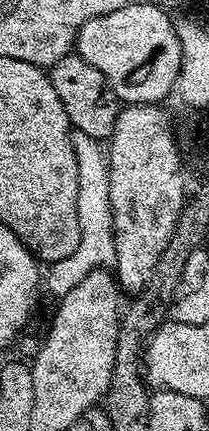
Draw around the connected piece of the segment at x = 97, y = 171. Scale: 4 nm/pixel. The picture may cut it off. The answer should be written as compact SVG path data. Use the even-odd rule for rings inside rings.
M105 156L99 158L99 166L87 166L83 160L78 164L77 220L80 221L81 242L73 256L50 263L45 272L46 291L48 288L55 298L65 296L92 270L114 265L115 234L112 231L108 160Z

